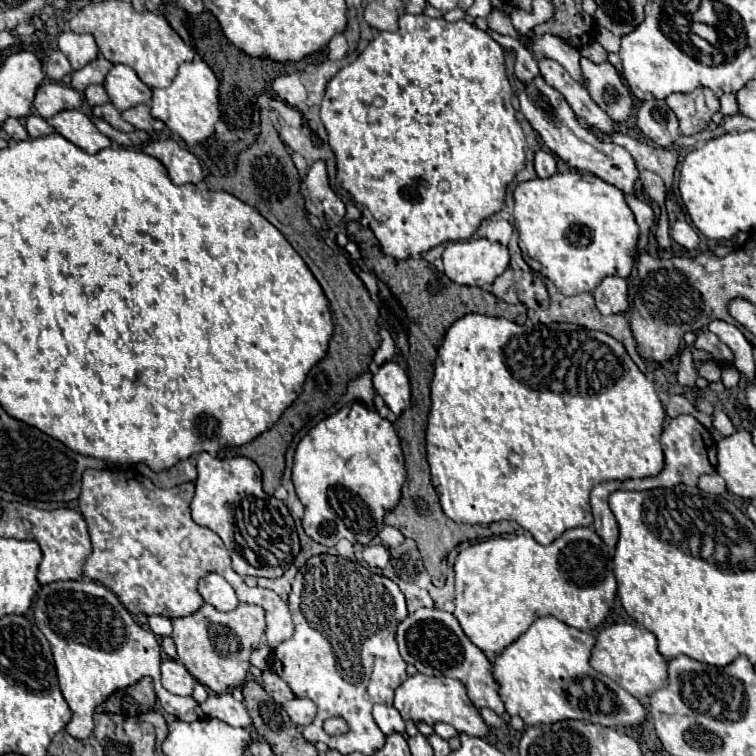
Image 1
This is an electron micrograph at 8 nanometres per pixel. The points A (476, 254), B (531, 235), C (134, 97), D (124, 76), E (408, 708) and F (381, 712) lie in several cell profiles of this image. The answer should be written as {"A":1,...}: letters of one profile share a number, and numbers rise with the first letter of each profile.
{"A":1,"B":2,"C":3,"D":3,"E":4,"F":5}

